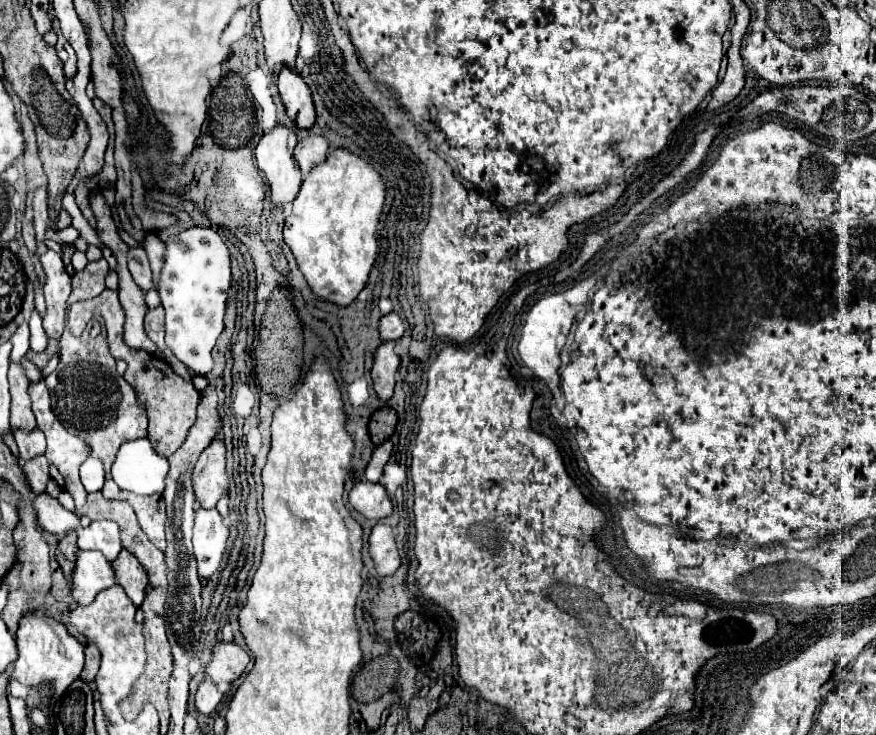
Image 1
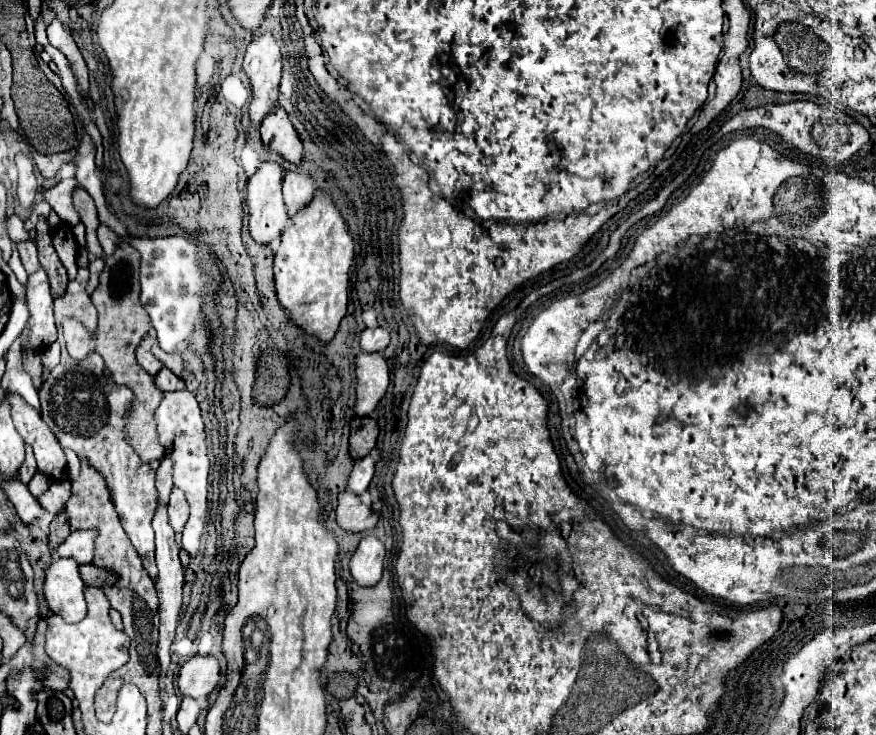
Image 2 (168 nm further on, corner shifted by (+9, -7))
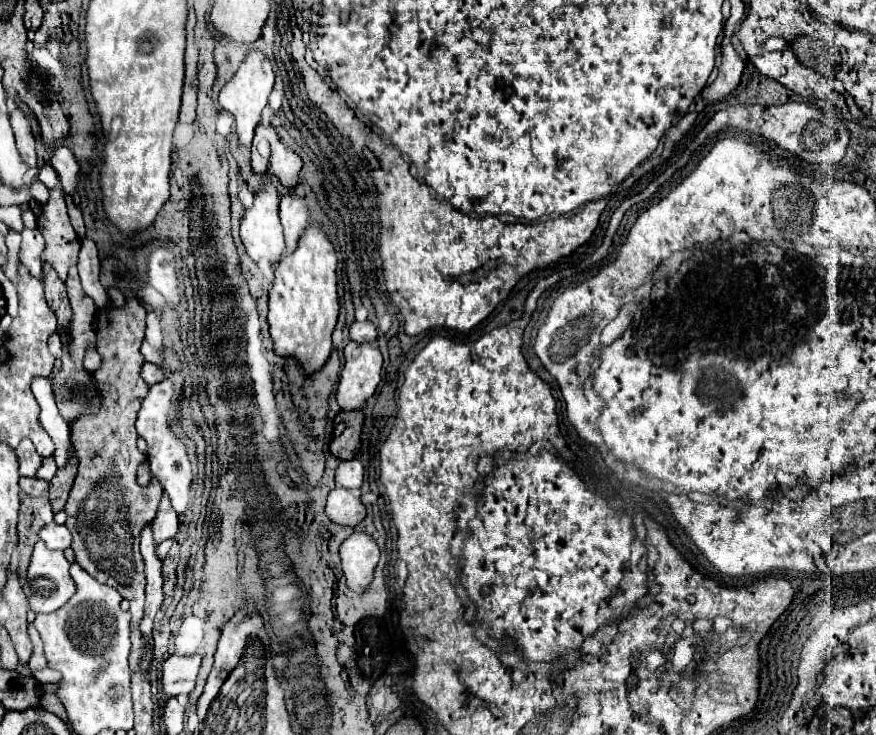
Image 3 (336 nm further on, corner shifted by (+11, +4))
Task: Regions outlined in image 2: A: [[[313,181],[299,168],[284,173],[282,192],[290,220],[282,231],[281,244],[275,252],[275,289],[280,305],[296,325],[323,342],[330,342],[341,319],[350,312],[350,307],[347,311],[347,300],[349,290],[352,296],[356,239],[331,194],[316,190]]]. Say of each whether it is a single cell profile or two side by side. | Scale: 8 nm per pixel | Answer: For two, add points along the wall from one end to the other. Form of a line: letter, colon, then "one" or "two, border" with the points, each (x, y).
A: two, border (316, 190), (309, 200), (290, 216)

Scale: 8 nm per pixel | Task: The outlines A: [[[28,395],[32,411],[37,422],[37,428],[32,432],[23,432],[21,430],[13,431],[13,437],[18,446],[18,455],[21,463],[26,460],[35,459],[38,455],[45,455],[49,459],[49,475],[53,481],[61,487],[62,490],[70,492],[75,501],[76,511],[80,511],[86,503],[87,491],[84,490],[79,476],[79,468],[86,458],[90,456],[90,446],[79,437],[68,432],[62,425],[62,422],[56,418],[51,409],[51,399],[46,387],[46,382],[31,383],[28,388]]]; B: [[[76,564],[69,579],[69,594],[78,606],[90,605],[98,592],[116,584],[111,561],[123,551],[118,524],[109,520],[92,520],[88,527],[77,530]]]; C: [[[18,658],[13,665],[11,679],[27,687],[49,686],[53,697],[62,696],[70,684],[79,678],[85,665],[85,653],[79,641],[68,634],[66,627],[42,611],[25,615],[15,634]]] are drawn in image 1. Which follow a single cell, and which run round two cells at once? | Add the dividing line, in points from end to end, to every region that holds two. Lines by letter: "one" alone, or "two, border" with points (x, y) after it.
A: two, border (36, 428), (43, 433), (46, 441), (44, 453)
B: two, border (78, 550), (97, 550), (110, 562)
C: one

